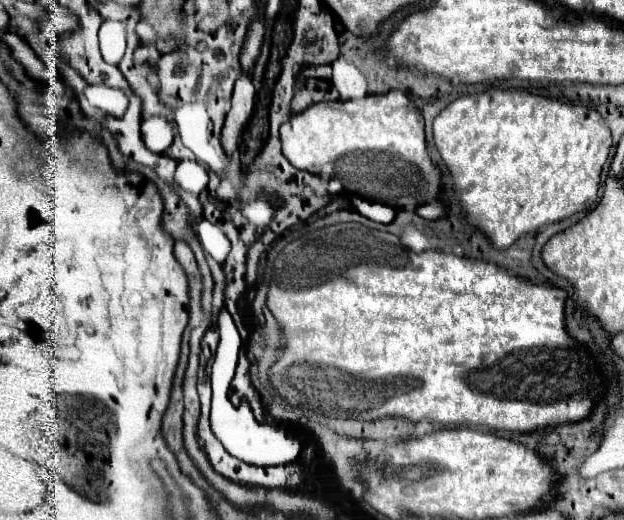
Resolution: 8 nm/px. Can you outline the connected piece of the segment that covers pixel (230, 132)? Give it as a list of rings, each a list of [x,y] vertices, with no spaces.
[[[244,74],[234,86],[232,108],[226,116],[226,124],[222,130],[222,146],[224,146],[226,154],[232,154],[238,146],[238,136],[244,130],[244,126],[254,110],[254,96],[256,96],[256,90],[250,82],[250,76]]]

